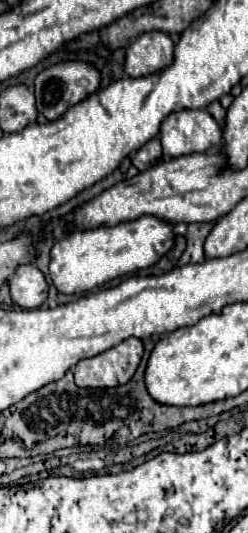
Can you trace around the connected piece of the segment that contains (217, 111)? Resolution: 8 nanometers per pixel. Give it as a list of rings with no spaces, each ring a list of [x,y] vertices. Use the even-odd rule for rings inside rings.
[[[212,101],[212,103],[206,107],[206,111],[218,121],[220,127],[224,127],[224,121],[226,121],[226,109],[220,105],[220,101]]]

